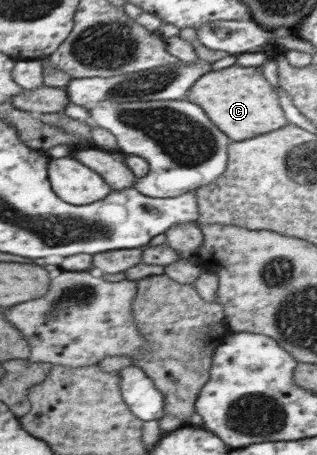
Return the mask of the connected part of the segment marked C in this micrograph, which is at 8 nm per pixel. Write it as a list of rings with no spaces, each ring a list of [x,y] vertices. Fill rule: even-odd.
[[[231,65],[219,71],[209,71],[201,75],[197,83],[193,83],[187,101],[201,103],[201,107],[205,107],[205,115],[209,115],[209,119],[213,119],[213,123],[217,123],[217,127],[221,127],[221,131],[225,131],[225,135],[229,135],[233,142],[280,130],[285,125],[284,111],[277,103],[277,93],[263,79],[259,69]]]

